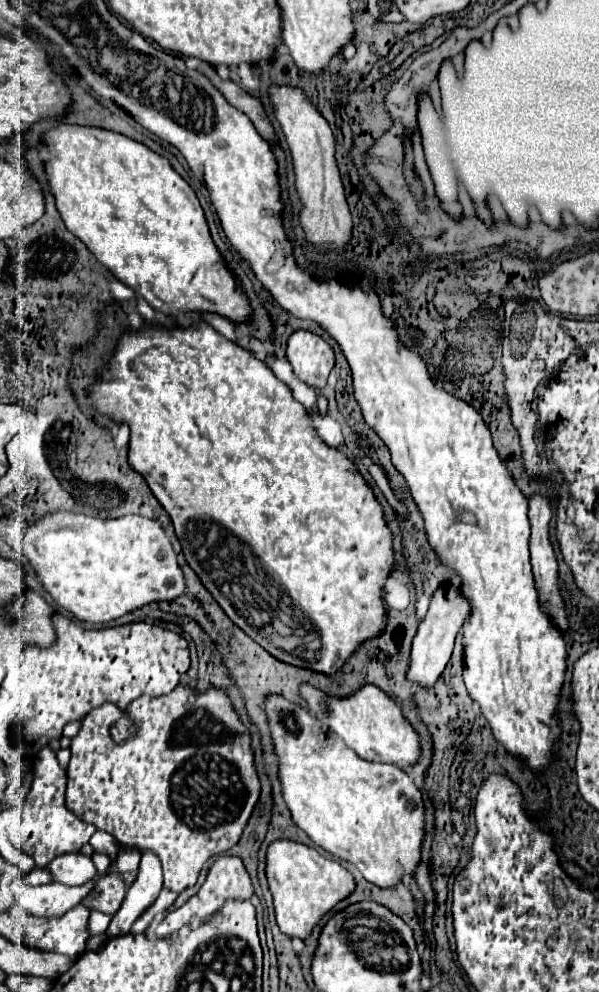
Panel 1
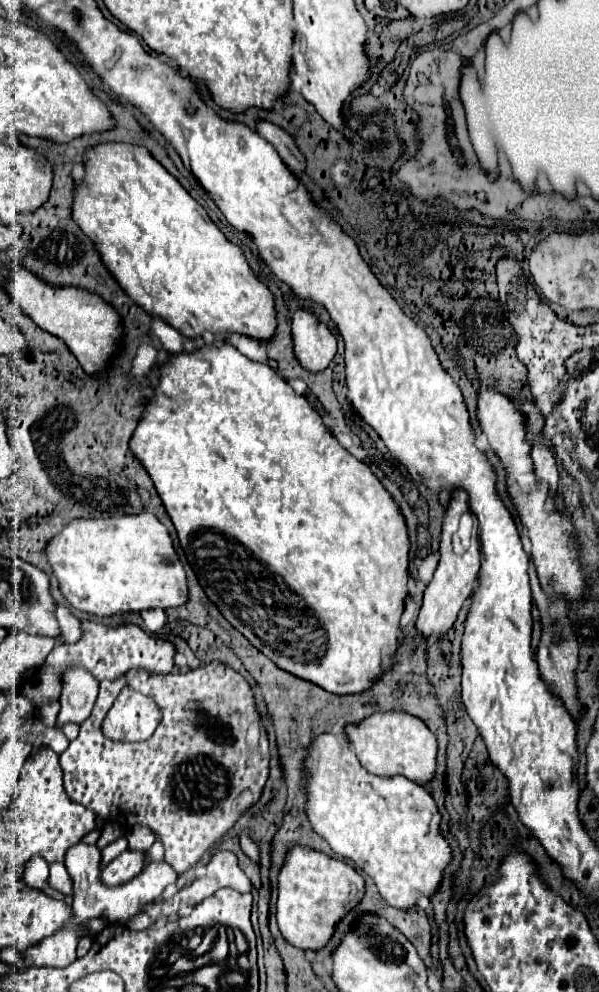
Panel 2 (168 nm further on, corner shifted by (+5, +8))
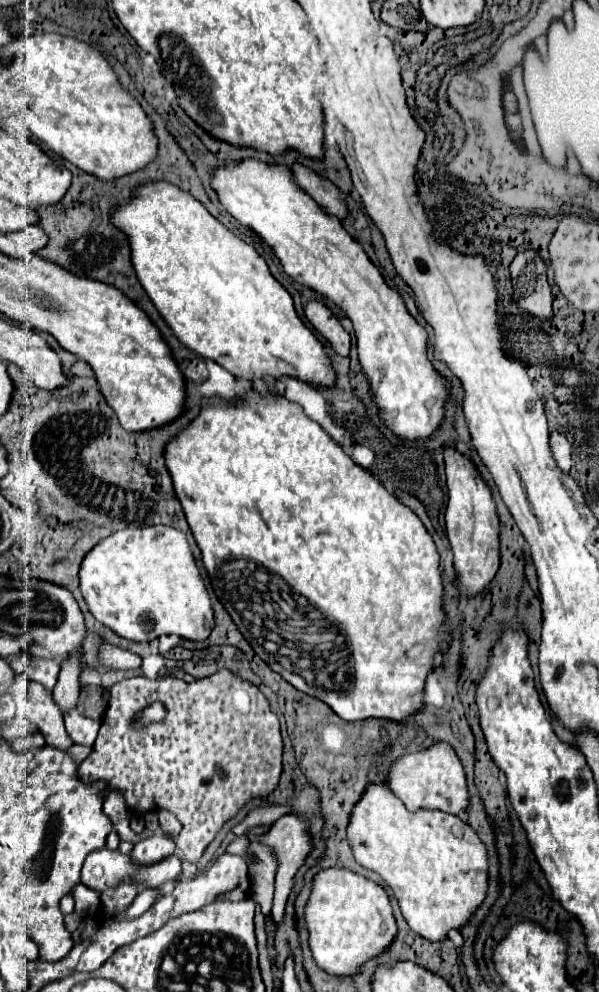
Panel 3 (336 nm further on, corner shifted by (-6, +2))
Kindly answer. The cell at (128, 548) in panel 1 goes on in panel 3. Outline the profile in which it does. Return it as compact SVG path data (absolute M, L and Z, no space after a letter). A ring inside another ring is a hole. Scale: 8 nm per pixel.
M170 526L126 528L94 546L80 566L80 590L92 616L114 630L118 636L132 642L150 642L164 634L176 634L186 640L202 642L214 626L214 610L206 592L204 580L192 556L186 536Z

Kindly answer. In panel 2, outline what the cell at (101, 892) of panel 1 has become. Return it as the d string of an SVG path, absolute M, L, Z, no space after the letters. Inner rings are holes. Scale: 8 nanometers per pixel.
M125 850L101 872L101 880L107 886L119 886L133 880L143 870L143 866L145 866L145 852Z

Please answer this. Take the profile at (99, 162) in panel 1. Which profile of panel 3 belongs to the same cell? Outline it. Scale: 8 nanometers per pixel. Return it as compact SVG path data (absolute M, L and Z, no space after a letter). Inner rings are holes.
M150 182L142 190L138 188L130 204L112 214L112 224L128 234L132 264L140 284L186 348L248 382L272 376L274 380L296 378L320 388L336 384L332 360L322 342L298 318L286 288L270 274L260 254L220 224L194 196L168 182Z

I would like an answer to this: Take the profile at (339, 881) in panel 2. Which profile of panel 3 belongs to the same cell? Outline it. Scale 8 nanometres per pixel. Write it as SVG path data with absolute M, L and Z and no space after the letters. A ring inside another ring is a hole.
M344 868L322 870L306 904L310 950L316 964L332 976L354 976L370 958L382 954L398 934L388 894L382 886Z

